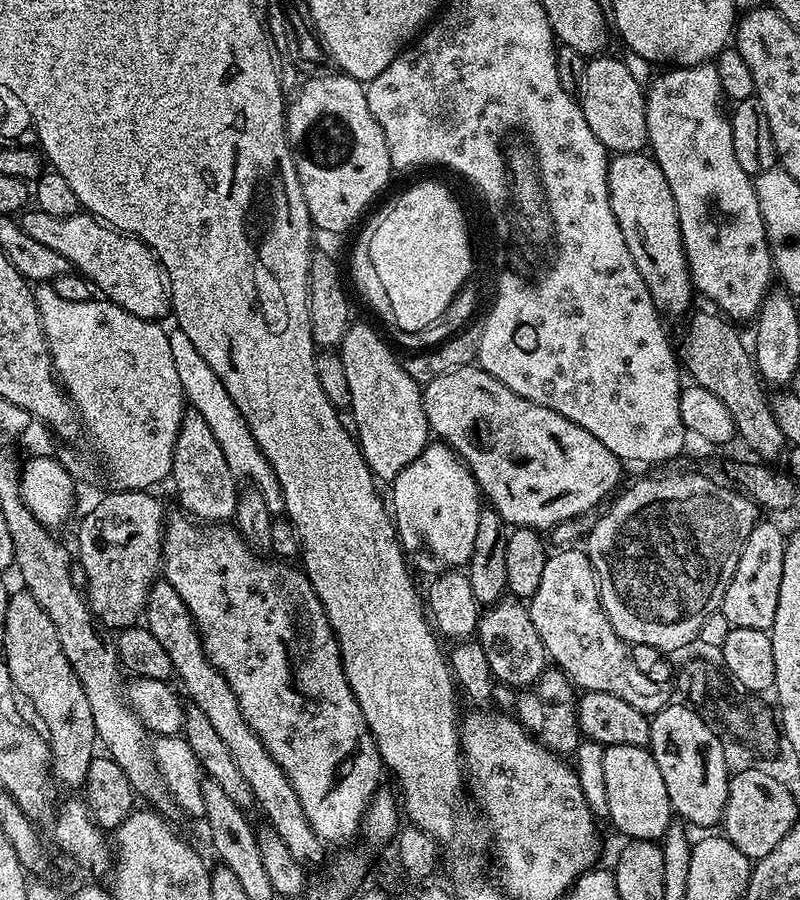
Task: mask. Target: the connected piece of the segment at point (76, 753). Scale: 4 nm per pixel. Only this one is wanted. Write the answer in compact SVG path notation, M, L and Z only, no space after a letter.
M27 590L19 591L2 608L5 614L5 642L2 650L8 654L17 654L16 668L14 664L8 670L12 687L30 700L39 718L48 726L49 753L53 761L65 762L71 782L80 786L85 783L98 740L90 704L62 650L62 642L54 622L50 621L50 614L38 606L36 597Z

